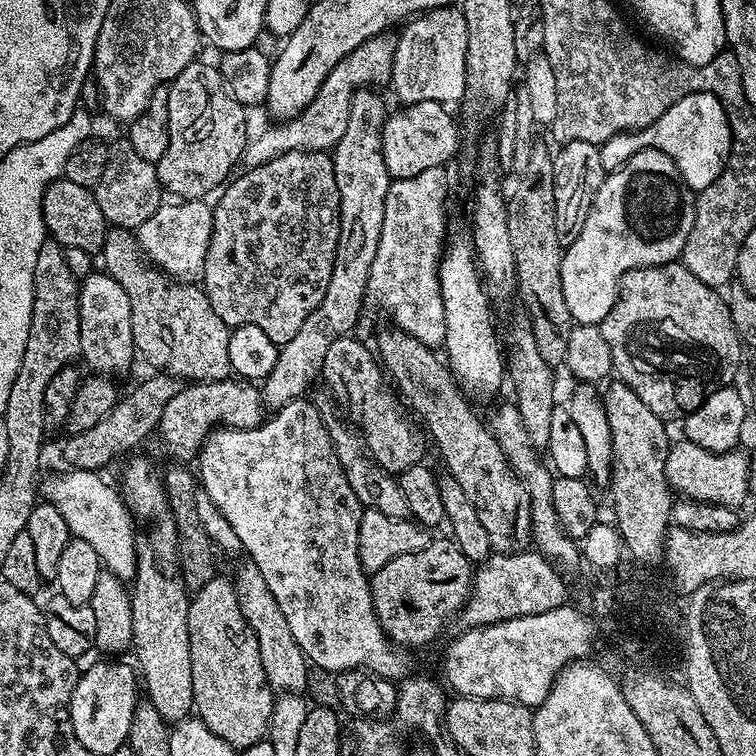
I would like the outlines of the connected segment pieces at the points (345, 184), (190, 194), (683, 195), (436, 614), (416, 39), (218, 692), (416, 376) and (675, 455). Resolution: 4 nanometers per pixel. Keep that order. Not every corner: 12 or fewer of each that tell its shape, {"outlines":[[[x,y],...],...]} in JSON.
{"outlines":[[[352,93],[331,149],[340,233],[330,286],[262,382],[284,408],[366,304],[390,177],[384,100]],[[219,67],[167,85],[170,142],[155,166],[180,200],[241,163],[249,113]],[[662,150],[607,173],[563,249],[577,325],[679,261],[696,196]],[[452,538],[370,576],[385,636],[405,650],[459,617],[474,564]],[[460,6],[409,19],[390,88],[401,105],[463,101]],[[231,579],[188,606],[195,715],[237,750],[274,690]],[[374,348],[436,439],[492,552],[532,544],[528,491],[433,349]],[[680,438],[666,454],[677,497],[739,509],[748,456]]]}

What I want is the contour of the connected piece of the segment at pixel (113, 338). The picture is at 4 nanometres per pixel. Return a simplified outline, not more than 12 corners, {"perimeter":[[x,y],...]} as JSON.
{"perimeter":[[104,270],[79,281],[80,356],[109,378],[137,355],[130,298]]}

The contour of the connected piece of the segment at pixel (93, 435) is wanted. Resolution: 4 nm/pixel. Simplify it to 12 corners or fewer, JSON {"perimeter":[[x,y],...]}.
{"perimeter":[[148,374],[91,430],[71,434],[72,468],[104,470],[160,427],[182,384]]}

